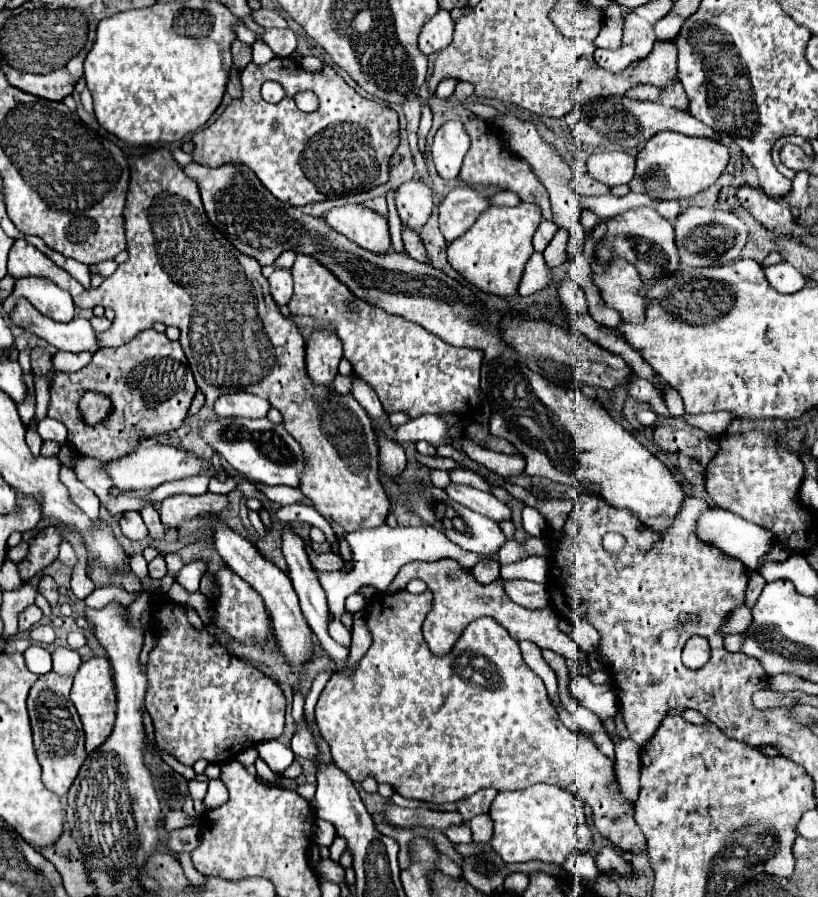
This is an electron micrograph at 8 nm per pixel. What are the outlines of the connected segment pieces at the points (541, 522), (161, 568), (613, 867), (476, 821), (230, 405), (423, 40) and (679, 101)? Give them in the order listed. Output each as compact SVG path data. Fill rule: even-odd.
M533 507L523 509L523 527L529 535L545 535L545 519Z
M159 555L157 559L153 559L153 561L149 563L149 577L153 577L153 579L163 579L165 573L167 573L165 559L163 559L163 555Z
M603 847L597 853L595 863L597 863L597 869L601 873L619 873L619 875L629 875L631 873L631 869L625 863L623 855L617 849L613 849L613 847Z
M483 813L483 815L477 815L469 821L469 827L473 829L473 841L475 843L481 843L481 837L489 837L491 833L491 827L493 827L493 821L489 821L489 815Z
M229 393L223 395L215 401L215 413L219 417L249 417L249 419L259 419L267 417L269 411L269 401L263 397L251 395L251 393Z
M439 11L437 17L427 21L427 25L421 29L419 35L419 49L423 55L437 53L445 49L453 39L453 21L447 11Z
M679 81L669 83L669 85L661 91L659 101L661 101L663 105L669 105L669 107L679 107L679 109L683 109L683 111L687 111L687 109L689 109L689 99L687 99L687 93L685 93L685 89L683 89L683 85L681 85Z

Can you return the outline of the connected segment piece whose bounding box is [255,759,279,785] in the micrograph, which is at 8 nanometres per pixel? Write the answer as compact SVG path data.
M257 759L255 761L255 767L257 767L257 777L269 785L277 785L279 783L279 777L269 769L269 765L263 761L263 759Z

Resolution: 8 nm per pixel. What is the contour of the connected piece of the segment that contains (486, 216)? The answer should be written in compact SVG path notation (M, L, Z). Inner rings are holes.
M533 203L517 207L489 207L473 227L447 247L449 265L461 273L471 285L499 297L515 295L527 259L533 255L533 233L541 223L541 209Z

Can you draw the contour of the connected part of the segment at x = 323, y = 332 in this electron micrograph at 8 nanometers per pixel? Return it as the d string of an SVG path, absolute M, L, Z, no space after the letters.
M315 329L307 339L307 373L317 385L333 385L343 357L341 339L327 329Z

